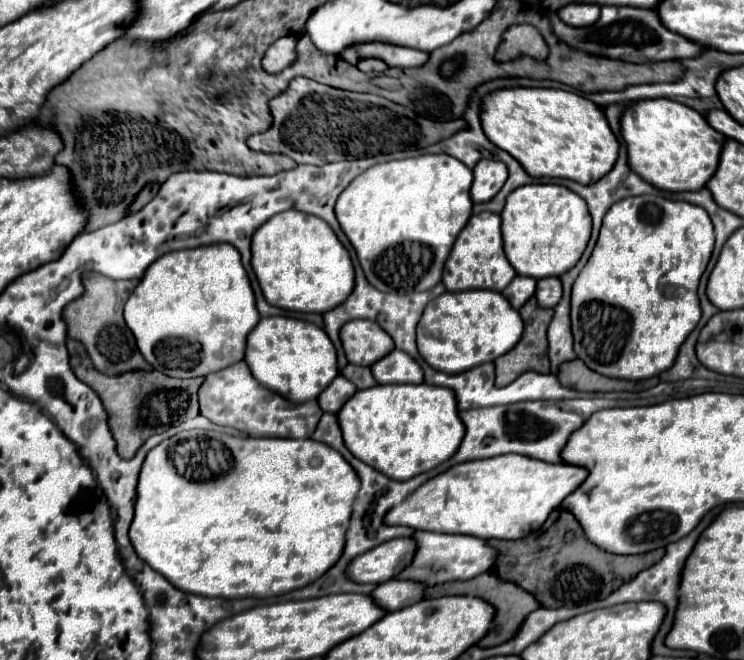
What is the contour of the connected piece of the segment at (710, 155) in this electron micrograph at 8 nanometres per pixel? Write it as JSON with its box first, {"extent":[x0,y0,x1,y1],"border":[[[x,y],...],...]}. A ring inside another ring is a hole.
{"extent":[622,99,726,191],"border":[[[672,99],[632,103],[622,115],[622,135],[628,143],[630,167],[650,185],[664,191],[700,191],[718,169],[726,137],[710,127],[696,109]]]}

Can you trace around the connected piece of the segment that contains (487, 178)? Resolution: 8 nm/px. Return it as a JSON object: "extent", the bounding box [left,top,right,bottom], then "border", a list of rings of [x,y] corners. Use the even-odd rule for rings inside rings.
{"extent":[470,159,508,203],"border":[[[480,159],[472,171],[474,171],[474,181],[472,181],[470,197],[474,203],[490,201],[502,189],[508,177],[506,165],[496,159]]]}

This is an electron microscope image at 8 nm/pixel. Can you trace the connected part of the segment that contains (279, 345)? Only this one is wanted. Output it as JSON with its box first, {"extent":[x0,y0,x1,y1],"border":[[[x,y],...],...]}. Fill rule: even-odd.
{"extent":[244,317,338,401],"border":[[[262,317],[248,335],[244,361],[262,385],[282,393],[282,397],[290,401],[316,399],[338,375],[336,351],[324,329],[292,317]]]}

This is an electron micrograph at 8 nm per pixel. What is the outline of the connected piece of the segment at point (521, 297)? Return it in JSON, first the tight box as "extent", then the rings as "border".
{"extent":[502,275,536,309],"border":[[[516,275],[502,293],[514,309],[520,309],[534,295],[534,291],[536,291],[536,279]]]}

